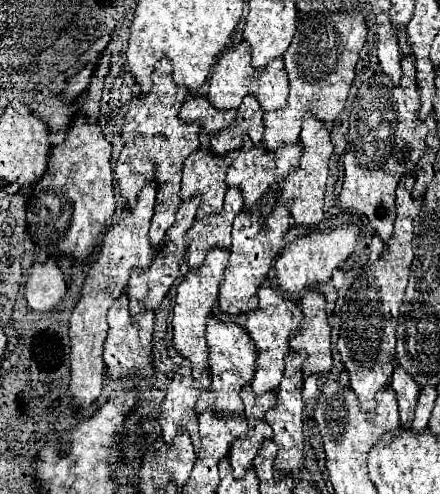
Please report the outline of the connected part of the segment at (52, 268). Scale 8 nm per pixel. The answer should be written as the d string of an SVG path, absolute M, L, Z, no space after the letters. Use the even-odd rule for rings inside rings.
M48 260L44 266L36 264L30 268L30 276L26 282L26 300L34 312L52 312L56 306L60 306L64 294L64 274L54 260Z

